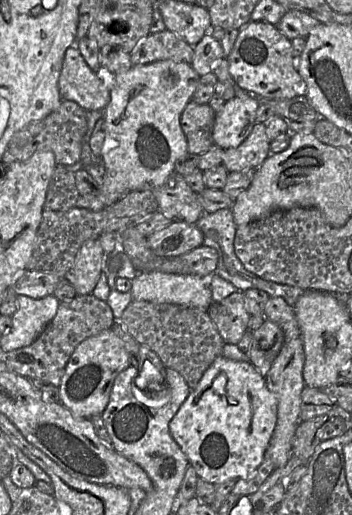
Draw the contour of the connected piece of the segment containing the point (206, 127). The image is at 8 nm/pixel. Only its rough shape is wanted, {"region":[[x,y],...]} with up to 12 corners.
{"region":[[193,101],[180,123],[189,153],[214,145],[215,113]]}

